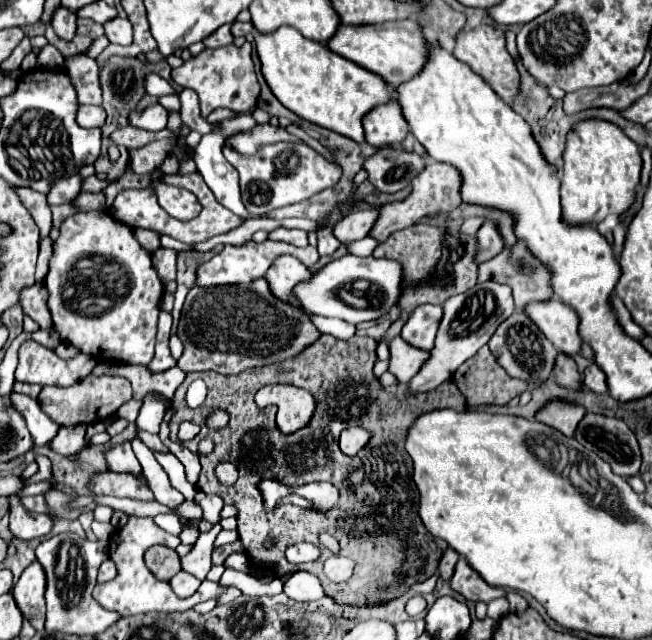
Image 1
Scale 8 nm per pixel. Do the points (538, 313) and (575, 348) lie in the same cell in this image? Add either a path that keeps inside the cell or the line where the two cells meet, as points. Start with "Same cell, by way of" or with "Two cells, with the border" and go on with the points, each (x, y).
Same cell, by way of (550, 327), (570, 339)

